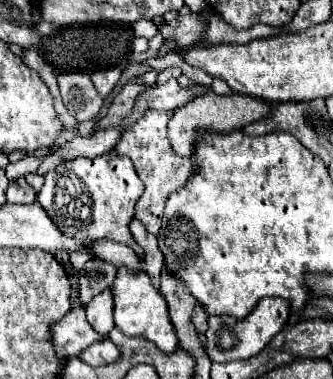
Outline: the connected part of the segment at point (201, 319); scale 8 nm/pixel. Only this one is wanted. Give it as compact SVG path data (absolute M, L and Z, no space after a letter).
M197 304L195 312L193 312L193 316L191 316L191 322L195 324L197 332L207 332L207 316L209 316L207 310L203 310L203 306Z

